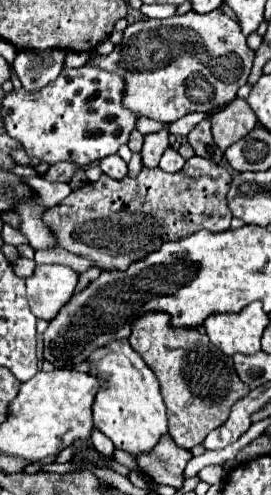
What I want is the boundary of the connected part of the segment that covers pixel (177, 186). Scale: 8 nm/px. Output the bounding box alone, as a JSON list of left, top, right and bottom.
[43,156,233,270]

